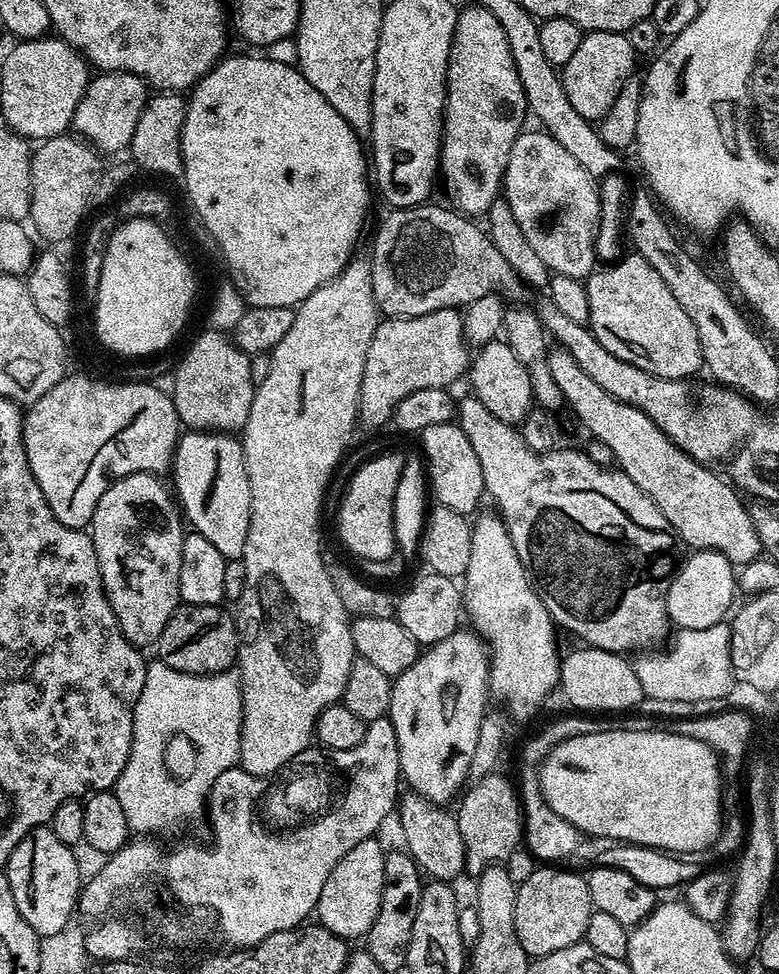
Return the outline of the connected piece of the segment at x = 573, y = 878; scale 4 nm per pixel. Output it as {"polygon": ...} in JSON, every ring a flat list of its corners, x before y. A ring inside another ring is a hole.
{"polygon":[[537,866,534,874,519,884,514,902,514,930,518,930,518,942,522,942,522,950,526,950,529,958,539,958,546,954,554,954,554,950,566,950,566,946,574,946,584,940,586,926,594,911,587,879,576,872,567,872,564,866]]}

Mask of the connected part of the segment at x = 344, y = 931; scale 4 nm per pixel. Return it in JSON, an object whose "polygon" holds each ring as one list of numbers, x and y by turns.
{"polygon":[[373,838,358,842,358,846,354,846,354,850,350,850,350,854,346,854,346,858,342,858,342,862,338,862,338,866,334,866,334,870,330,870,330,878,326,878,326,886,322,886,322,898,318,898,315,915,318,917,319,924,326,930,330,930,330,934,338,934,343,940,349,942,355,942,359,936,360,939,367,937,370,926,374,926,374,922,378,918,378,910,382,906,386,848,378,841,379,839]]}

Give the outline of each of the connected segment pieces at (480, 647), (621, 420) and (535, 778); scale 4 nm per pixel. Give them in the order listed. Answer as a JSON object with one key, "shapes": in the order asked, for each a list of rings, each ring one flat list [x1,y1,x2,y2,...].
{"shapes":[[[464,631,425,647,414,663,393,679,388,707,394,734,398,734,403,783,441,806,447,805,447,800,455,801,465,787,479,727,490,704,487,647,475,631]],[[553,347,548,353,550,372,558,384,558,389,564,395,564,403,568,408,576,411,576,416,588,427,588,436,598,442,604,442,613,450,613,458,620,471,625,472,635,484,666,514,666,522,680,537,689,549,704,549,706,551,721,552,734,566,743,566,761,555,762,549,758,542,758,530,754,530,754,522,749,505,740,501,741,493,727,479,723,480,716,472,711,472,707,463,689,456,683,448,676,445,650,417,642,410,606,394,565,348]],[[572,714,576,716,560,716,549,724,544,724,540,732,536,732,524,744,520,752,518,762,518,795,521,799,521,813,524,818,525,835,524,844,527,851,536,857,537,861,546,864,558,864,574,860,576,862,590,862,589,864,601,861,598,860,610,852,621,848,622,842,616,838,605,838,601,835,588,835,584,831,571,826,565,819,558,817,554,810,550,809,545,802,541,792,540,765,543,764,548,752,558,742,569,740,572,737,581,737,582,734,598,733,608,726,605,719,593,718,591,715]]]}

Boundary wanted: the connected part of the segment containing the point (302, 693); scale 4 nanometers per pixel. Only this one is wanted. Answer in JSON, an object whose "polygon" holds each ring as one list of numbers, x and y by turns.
{"polygon":[[353,258,330,282,318,286,314,294,310,294,295,309,294,326,286,330,286,338,278,342,271,350,270,374,256,385,256,393,250,402,250,418,246,418,246,426,242,430,244,445,244,461,246,474,250,478,250,498,252,499,252,513,250,514,250,534,246,534,246,550,242,557,246,568,245,589,234,608,236,630,240,633,238,649,238,675,242,690,242,734,240,735,239,767,250,774,261,778,271,777,280,771,299,752,305,752,313,743,316,731,316,719,331,704,337,703,343,697,346,678,350,678,350,666,357,659,350,615,338,592,330,580,328,566,324,564,324,553,320,546,320,507,324,504,324,491,328,488,328,479,340,467,340,461,345,459,350,445,353,443,352,431,358,428,358,413,360,411,360,387,362,386,362,366,366,366,366,350,370,350,370,338,374,338,374,330,381,322,380,309,374,302,372,289,372,265,367,259]]}

